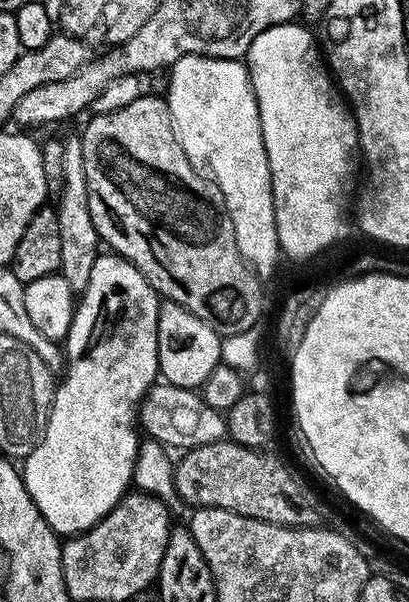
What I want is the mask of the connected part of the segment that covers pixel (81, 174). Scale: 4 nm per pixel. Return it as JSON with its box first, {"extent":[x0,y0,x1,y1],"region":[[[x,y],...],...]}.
{"extent":[56,134,101,296],"region":[[[77,134],[67,137],[63,142],[59,156],[63,186],[56,210],[58,212],[58,236],[61,237],[61,260],[64,263],[59,272],[69,284],[72,295],[81,296],[88,288],[89,275],[101,248],[91,216],[90,204],[92,205],[92,203],[85,178],[82,137]]]}

